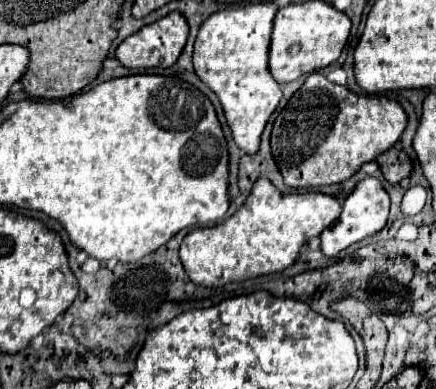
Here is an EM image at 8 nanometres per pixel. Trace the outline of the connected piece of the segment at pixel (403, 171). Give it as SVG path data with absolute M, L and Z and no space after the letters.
M391 147L389 151L381 153L375 161L379 163L383 177L389 183L399 183L401 179L409 177L409 173L413 169L411 159L407 157L407 153L401 147Z

